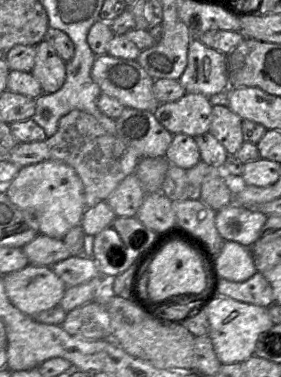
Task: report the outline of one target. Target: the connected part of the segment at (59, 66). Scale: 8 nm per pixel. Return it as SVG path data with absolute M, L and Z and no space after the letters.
M48 39L42 40L35 47L35 63L31 74L40 84L43 93L52 94L65 82L66 62L58 56Z

